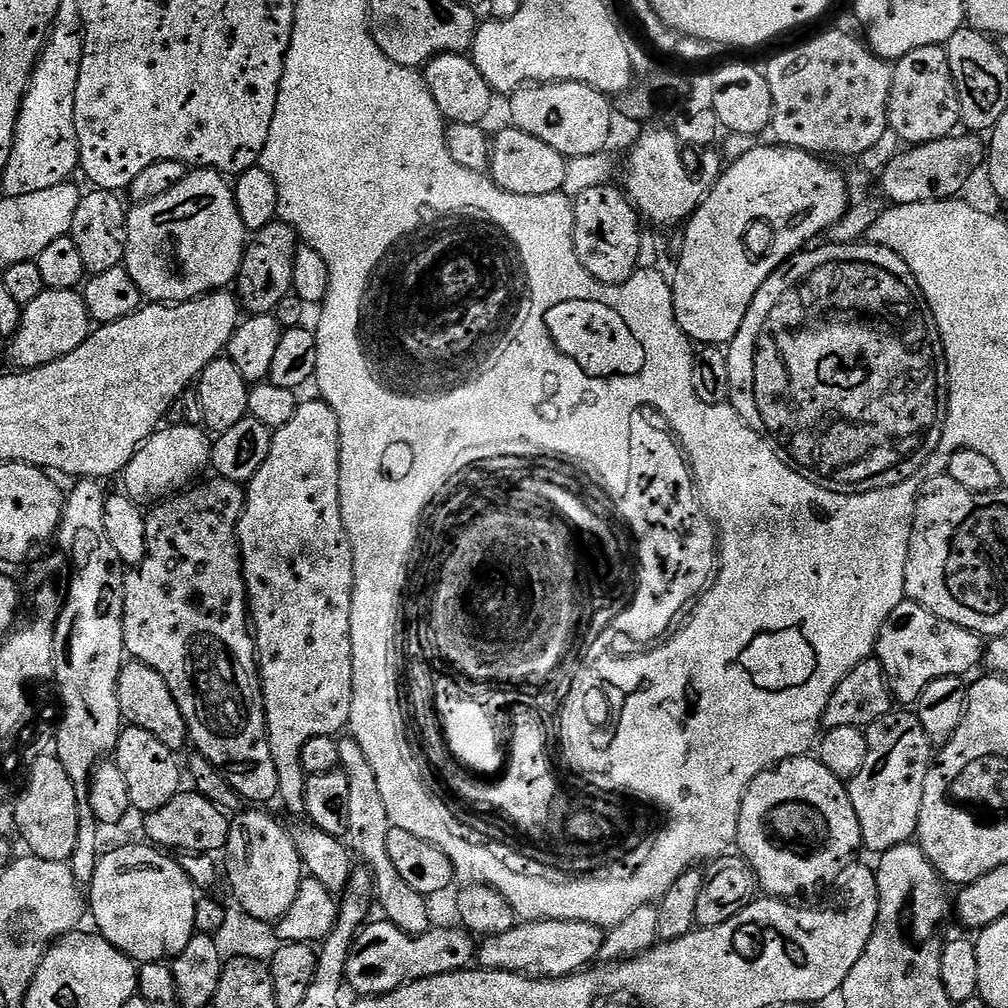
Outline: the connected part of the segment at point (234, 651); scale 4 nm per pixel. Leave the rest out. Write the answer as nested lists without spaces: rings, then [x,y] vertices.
[[[211,478],[205,484],[200,484],[197,488],[195,486],[189,487],[187,490],[181,491],[179,494],[169,495],[165,499],[161,499],[155,505],[153,512],[149,511],[146,516],[146,552],[139,564],[135,565],[134,570],[127,573],[124,582],[124,651],[133,661],[150,666],[154,670],[158,670],[158,674],[162,674],[162,678],[166,682],[166,686],[170,686],[170,694],[174,694],[174,702],[178,702],[178,710],[182,710],[182,718],[186,718],[186,726],[188,727],[188,734],[191,743],[196,743],[195,751],[201,756],[210,761],[215,768],[217,768],[223,775],[224,779],[231,784],[240,797],[241,801],[251,802],[256,806],[264,806],[267,800],[275,801],[280,795],[278,790],[278,770],[274,770],[274,758],[270,758],[270,742],[268,741],[268,731],[266,730],[266,718],[264,717],[264,693],[260,691],[260,673],[258,671],[258,661],[256,659],[256,642],[254,639],[253,629],[250,627],[250,609],[248,607],[248,587],[244,584],[244,566],[240,559],[240,541],[236,538],[236,527],[240,524],[240,515],[244,513],[244,498],[246,495],[245,489],[241,485],[235,484],[233,480],[221,480],[219,478]]]

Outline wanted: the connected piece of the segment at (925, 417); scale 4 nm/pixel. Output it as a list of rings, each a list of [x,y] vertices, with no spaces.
[[[824,242],[821,244],[821,248],[812,246],[807,250],[797,252],[795,256],[791,256],[781,268],[774,270],[774,274],[770,274],[770,278],[766,278],[766,282],[762,282],[758,294],[754,294],[754,302],[750,302],[750,306],[746,310],[746,318],[742,322],[738,334],[726,348],[728,365],[730,366],[730,394],[728,395],[730,406],[739,414],[741,420],[745,420],[769,444],[774,450],[774,454],[778,454],[778,458],[782,458],[782,462],[786,462],[786,466],[790,470],[802,474],[802,478],[806,478],[810,482],[827,486],[833,490],[856,490],[861,486],[871,490],[874,488],[887,488],[889,484],[901,484],[904,480],[913,479],[917,475],[916,471],[919,468],[923,469],[927,465],[928,459],[935,452],[938,442],[942,438],[942,430],[944,429],[942,385],[945,383],[948,374],[948,365],[944,362],[944,347],[940,341],[940,332],[936,328],[932,311],[927,308],[920,295],[920,287],[910,270],[910,266],[906,266],[906,262],[902,258],[898,258],[898,254],[894,254],[894,250],[884,247],[883,244],[870,244],[867,242],[859,244],[830,244]]]

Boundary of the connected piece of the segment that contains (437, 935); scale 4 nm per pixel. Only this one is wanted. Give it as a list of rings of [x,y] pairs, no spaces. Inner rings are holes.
[[[377,920],[377,924],[369,922],[361,928],[346,962],[346,984],[349,989],[353,988],[356,991],[357,997],[390,994],[415,980],[438,974],[463,972],[477,959],[477,941],[472,933],[463,927],[433,926],[415,936],[406,930],[398,930],[398,926],[394,926],[388,920]]]

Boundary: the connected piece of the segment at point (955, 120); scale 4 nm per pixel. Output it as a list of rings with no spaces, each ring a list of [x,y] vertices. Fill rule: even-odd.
[[[922,46],[922,50],[914,50],[895,61],[888,103],[888,126],[891,135],[905,140],[904,144],[908,146],[938,142],[942,138],[953,135],[961,127],[960,99],[943,46]]]

